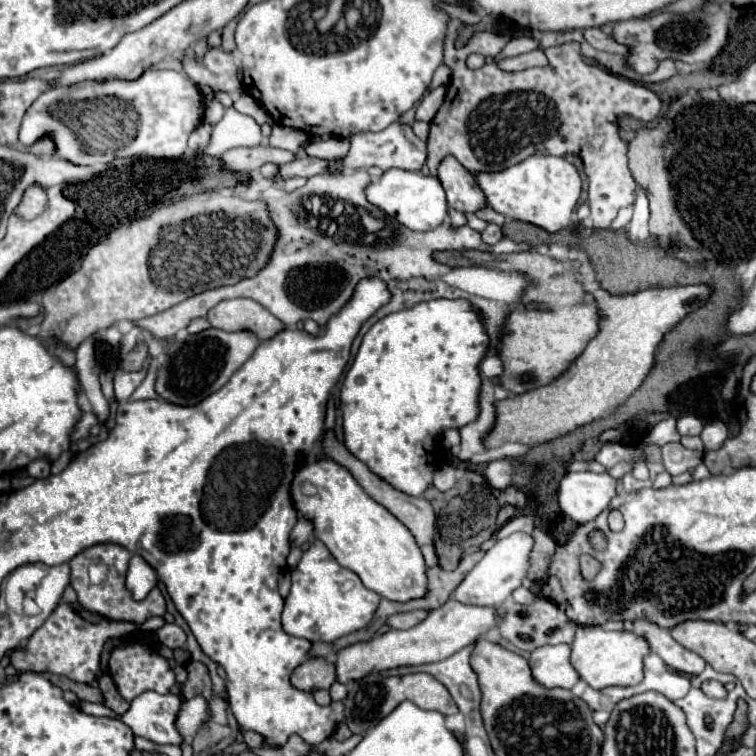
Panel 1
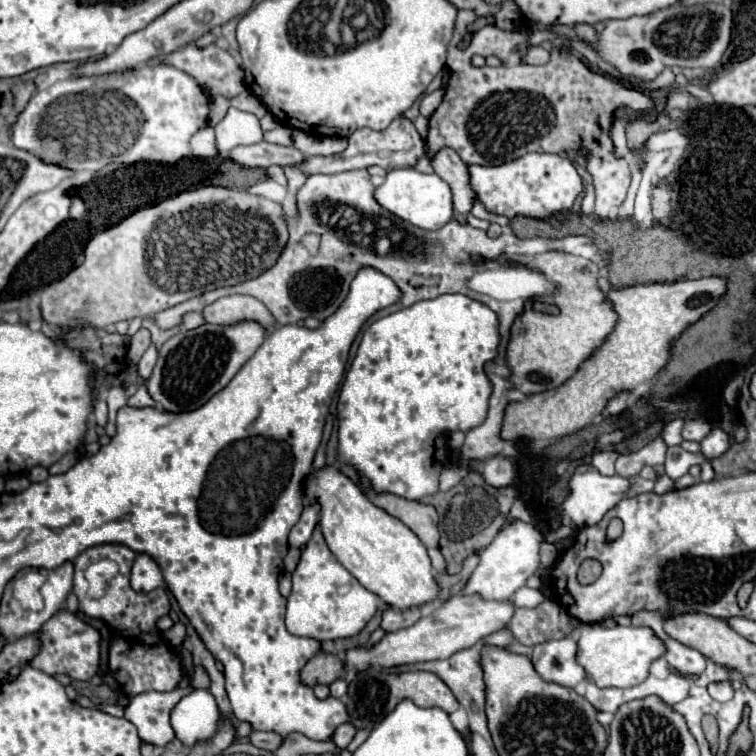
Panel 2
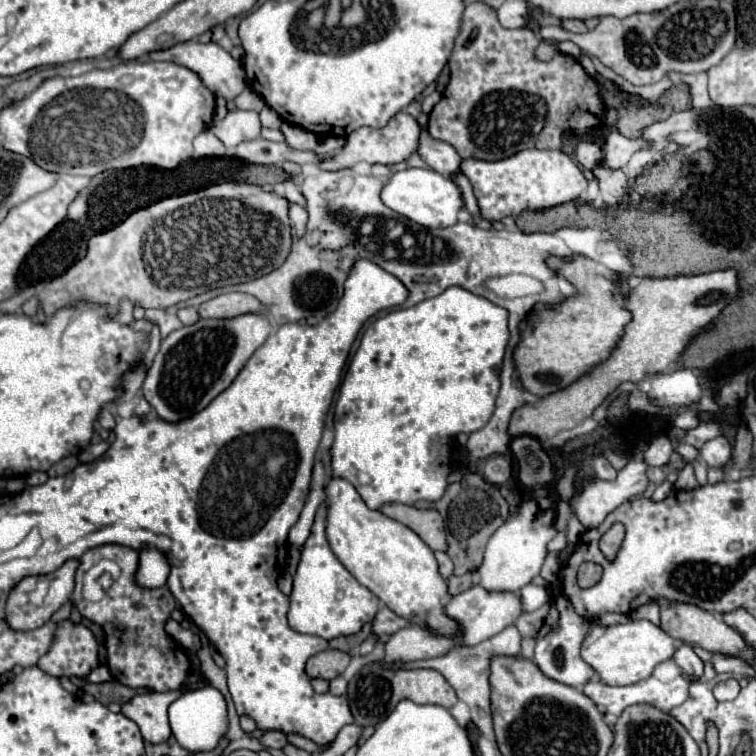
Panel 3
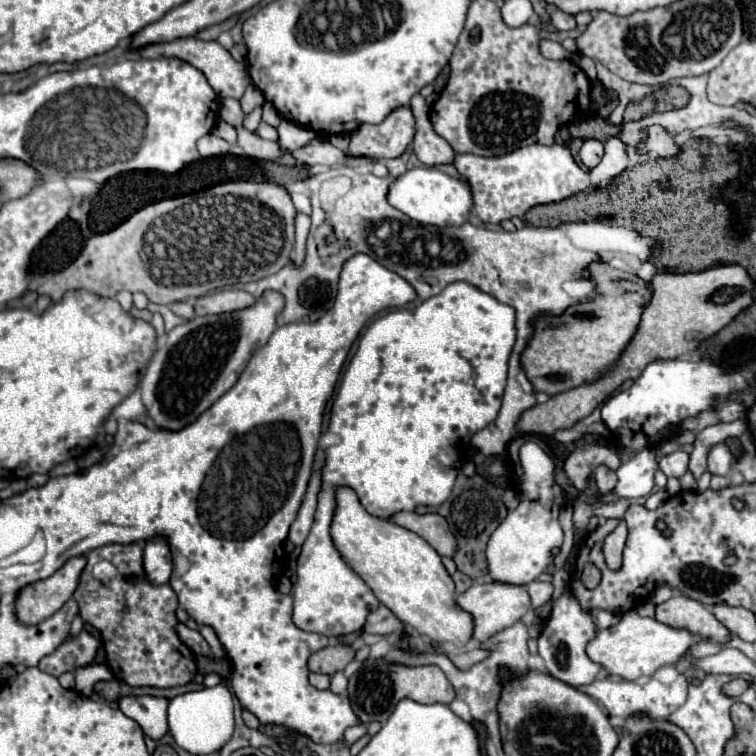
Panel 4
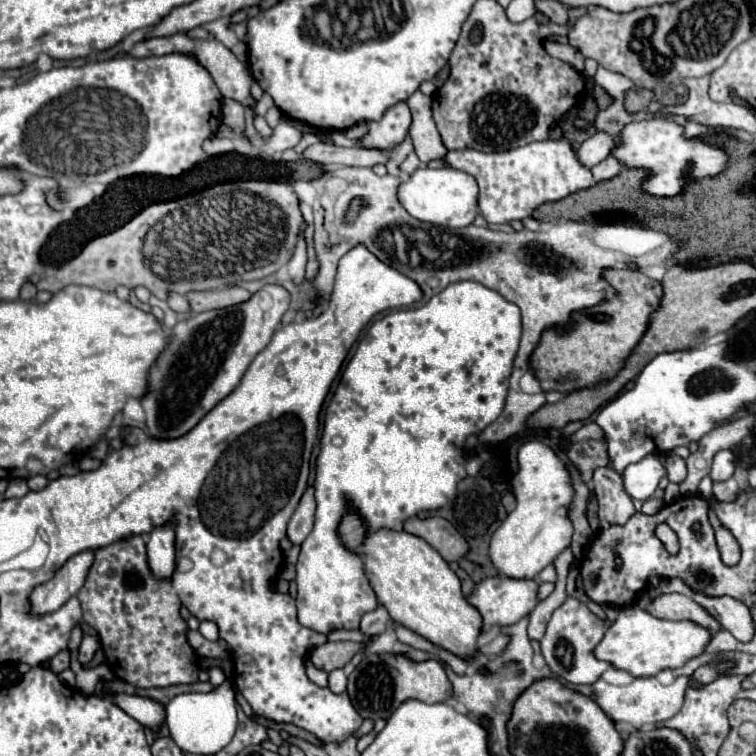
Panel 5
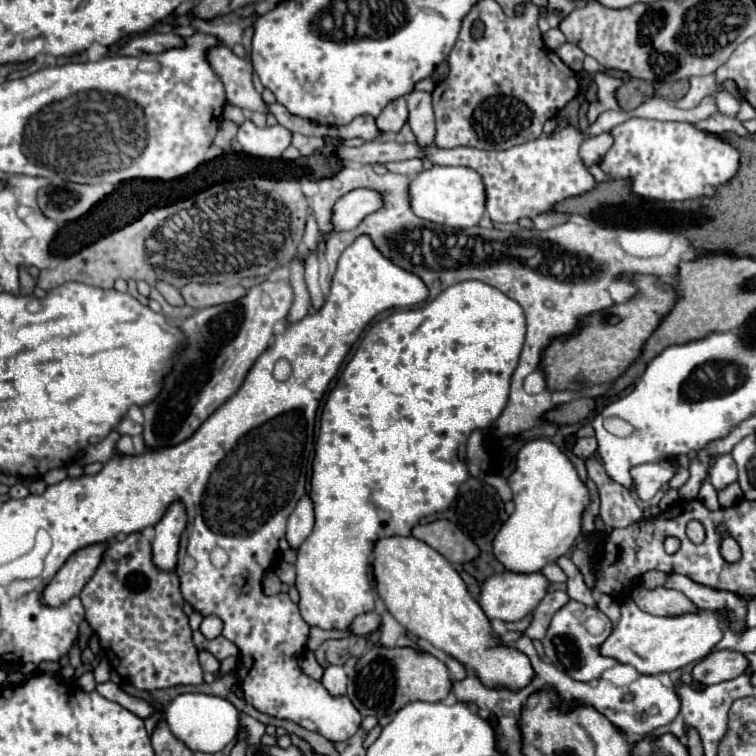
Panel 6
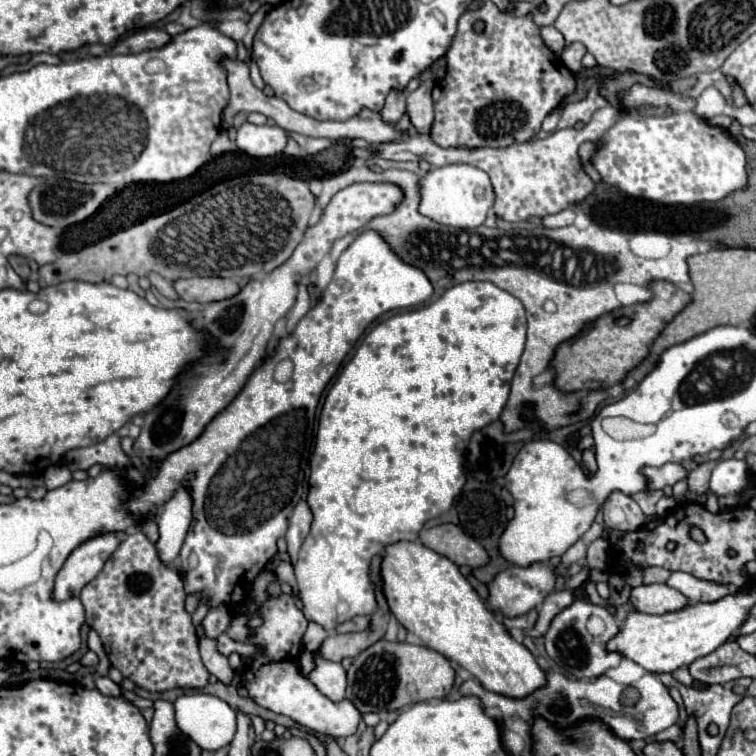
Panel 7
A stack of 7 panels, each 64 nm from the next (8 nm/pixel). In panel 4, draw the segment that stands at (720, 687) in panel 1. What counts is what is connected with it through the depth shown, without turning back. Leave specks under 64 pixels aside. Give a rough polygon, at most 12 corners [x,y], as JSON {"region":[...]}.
{"region":[[736,678],[724,686],[728,696],[740,696],[748,680]]}

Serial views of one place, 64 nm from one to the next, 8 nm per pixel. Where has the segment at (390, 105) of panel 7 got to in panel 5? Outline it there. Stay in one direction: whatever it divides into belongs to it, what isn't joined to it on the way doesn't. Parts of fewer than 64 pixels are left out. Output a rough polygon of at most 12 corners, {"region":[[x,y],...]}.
{"region":[[406,102],[370,122],[360,146],[394,148],[412,124]]}

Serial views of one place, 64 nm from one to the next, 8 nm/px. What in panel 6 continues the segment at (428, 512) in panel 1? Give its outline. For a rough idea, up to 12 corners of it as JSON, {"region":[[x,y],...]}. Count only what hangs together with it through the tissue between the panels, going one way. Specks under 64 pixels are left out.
{"region":[[452,522],[420,524],[412,536],[452,564],[472,562],[478,546]]}

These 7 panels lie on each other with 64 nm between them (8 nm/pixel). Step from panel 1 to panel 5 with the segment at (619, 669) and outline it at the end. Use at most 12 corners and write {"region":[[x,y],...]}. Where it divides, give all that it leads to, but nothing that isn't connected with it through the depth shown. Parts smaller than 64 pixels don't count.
{"region":[[638,604],[594,648],[598,660],[656,676],[700,656],[712,630]]}

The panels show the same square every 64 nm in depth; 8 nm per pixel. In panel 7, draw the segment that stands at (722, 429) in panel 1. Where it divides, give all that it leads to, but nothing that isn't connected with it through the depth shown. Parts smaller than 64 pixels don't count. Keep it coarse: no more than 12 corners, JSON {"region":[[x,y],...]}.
{"region":[[720,460],[712,470],[714,496],[748,486],[746,460]]}

